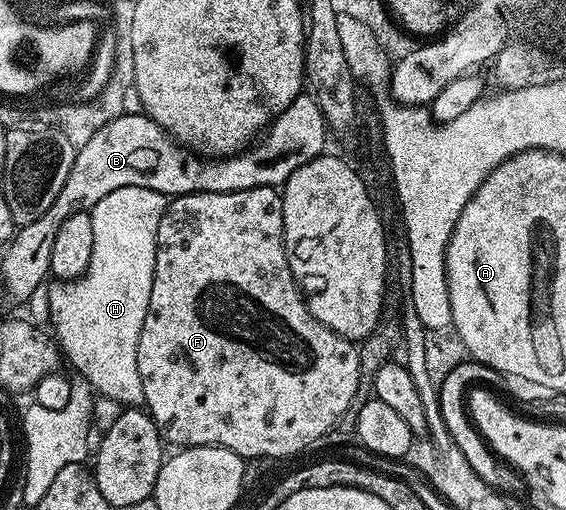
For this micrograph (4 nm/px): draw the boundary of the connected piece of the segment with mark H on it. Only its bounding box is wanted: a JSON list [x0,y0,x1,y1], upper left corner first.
[49,187,167,407]

